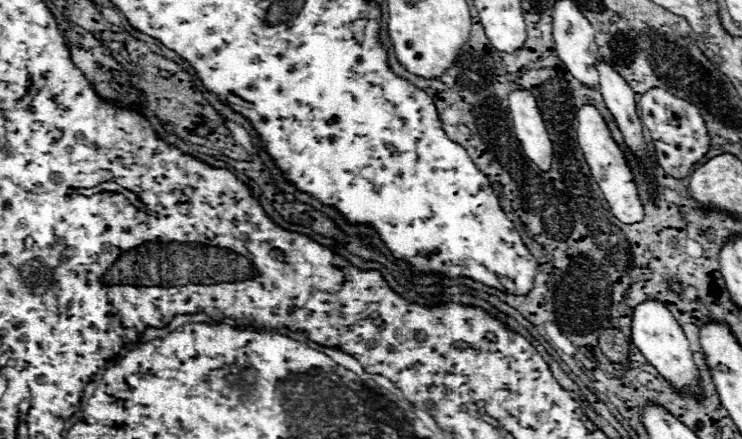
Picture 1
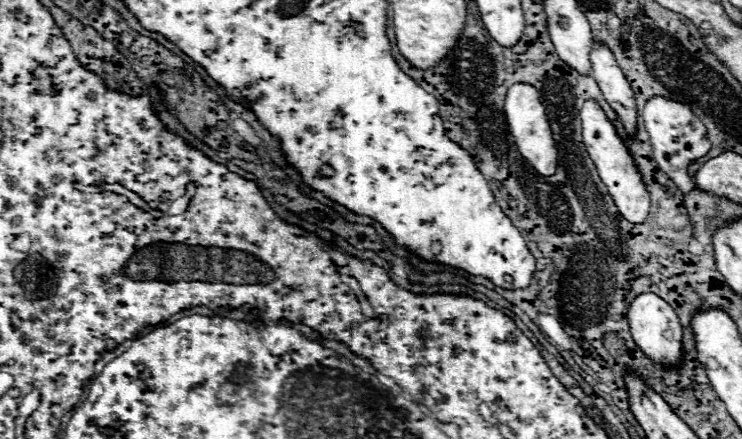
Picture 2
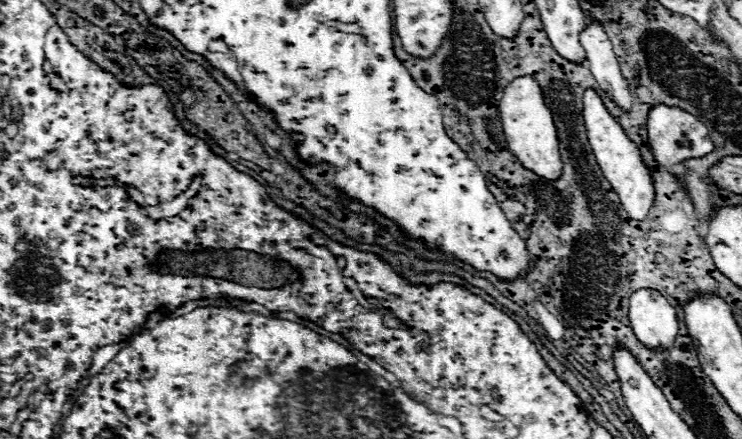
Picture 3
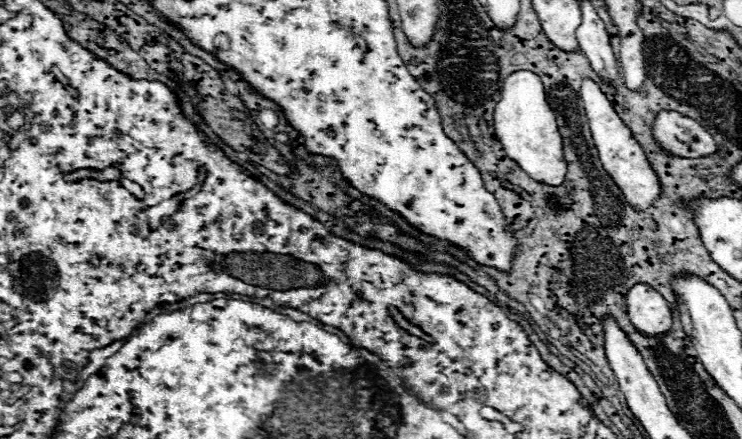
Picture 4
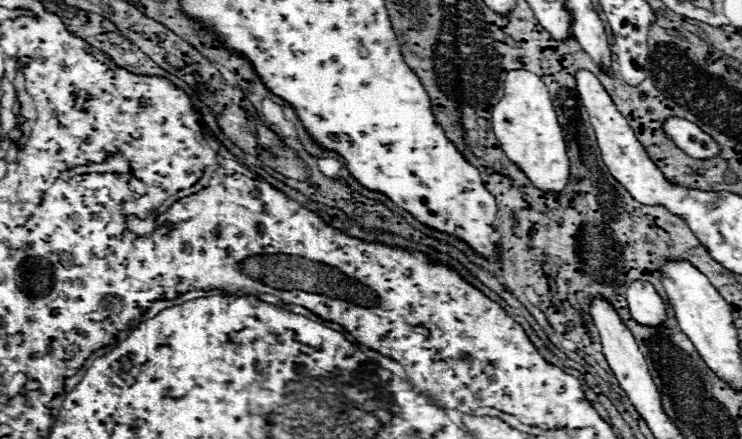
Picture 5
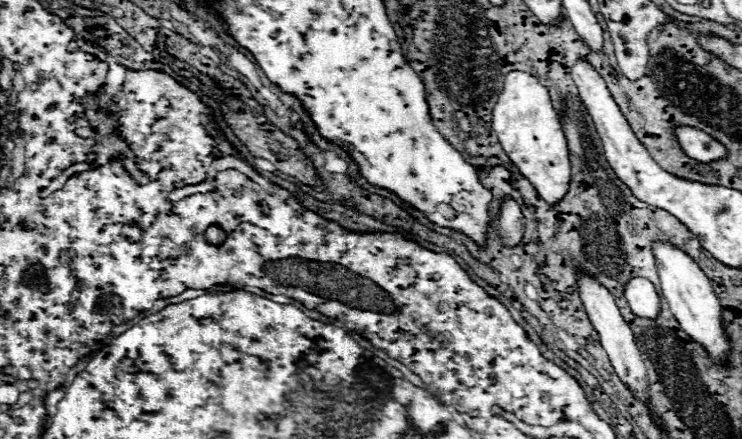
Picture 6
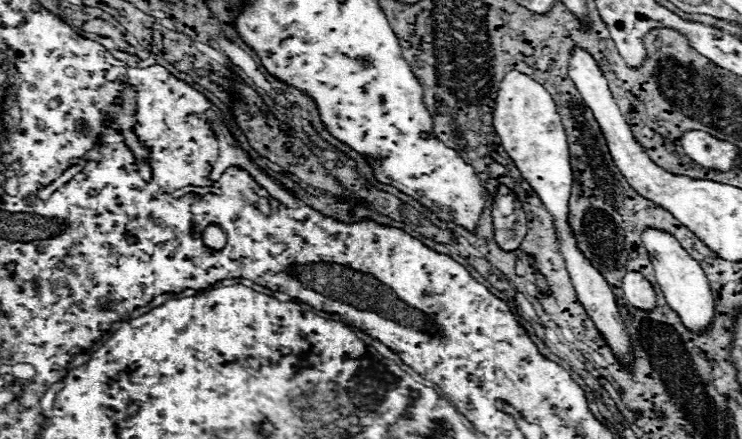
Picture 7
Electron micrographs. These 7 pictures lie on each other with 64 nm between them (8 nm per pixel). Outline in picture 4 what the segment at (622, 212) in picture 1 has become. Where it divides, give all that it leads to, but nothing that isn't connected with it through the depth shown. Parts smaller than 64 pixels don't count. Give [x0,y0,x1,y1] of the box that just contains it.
[580,80,660,212]

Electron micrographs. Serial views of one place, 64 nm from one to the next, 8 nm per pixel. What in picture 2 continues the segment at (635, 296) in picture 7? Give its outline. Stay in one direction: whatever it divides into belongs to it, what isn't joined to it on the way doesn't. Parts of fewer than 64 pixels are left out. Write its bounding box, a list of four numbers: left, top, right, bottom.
[628,294,684,370]

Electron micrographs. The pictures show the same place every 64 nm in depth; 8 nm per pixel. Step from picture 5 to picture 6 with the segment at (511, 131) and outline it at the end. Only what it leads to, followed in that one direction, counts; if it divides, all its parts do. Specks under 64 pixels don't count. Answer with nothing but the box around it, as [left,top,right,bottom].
[492,70,572,204]

